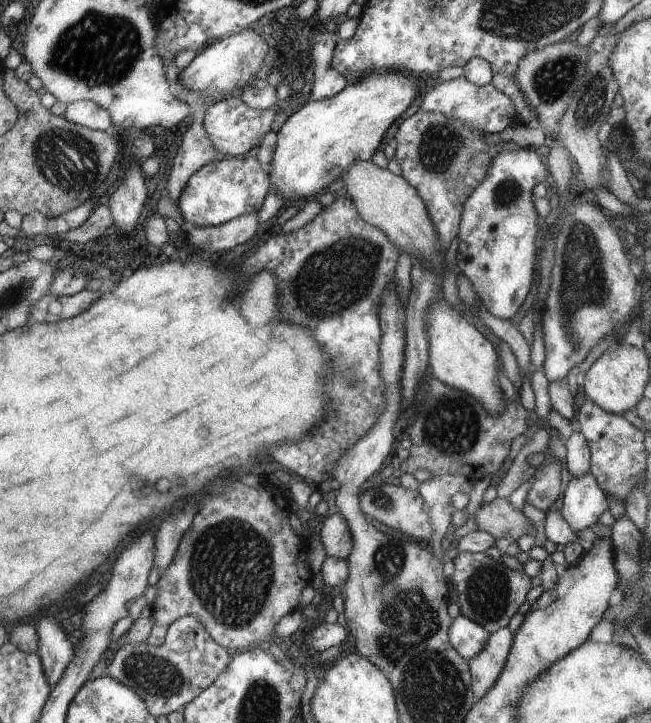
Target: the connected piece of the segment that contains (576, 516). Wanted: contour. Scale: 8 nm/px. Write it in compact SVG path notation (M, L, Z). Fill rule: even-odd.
M590 472L570 480L564 498L562 498L562 503L563 506L560 508L562 517L574 532L589 527L593 528L598 523L600 516L606 510L609 510L609 499L598 487L597 481L591 476Z

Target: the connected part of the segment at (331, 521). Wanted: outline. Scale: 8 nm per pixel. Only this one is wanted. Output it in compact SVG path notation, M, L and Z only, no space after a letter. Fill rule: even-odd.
M337 513L326 517L320 538L327 557L347 559L354 550L352 532L342 514Z

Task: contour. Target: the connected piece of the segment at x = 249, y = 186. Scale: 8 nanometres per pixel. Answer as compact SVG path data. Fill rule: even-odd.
M256 156L218 158L192 174L177 205L185 224L215 227L236 217L257 213L272 186L269 166L260 164Z

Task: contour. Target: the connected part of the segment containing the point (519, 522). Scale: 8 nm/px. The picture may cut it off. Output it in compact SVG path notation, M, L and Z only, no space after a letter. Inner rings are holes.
M496 498L473 514L476 531L485 531L496 539L512 537L518 542L531 532L531 521L518 508L514 508L507 498Z

